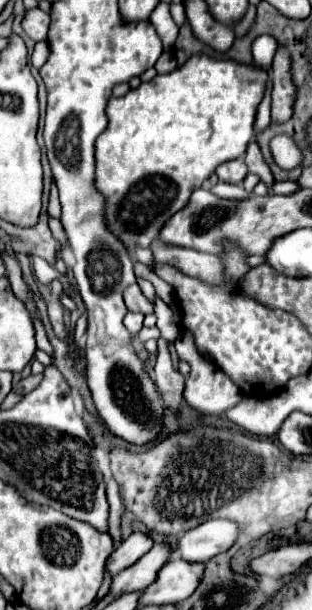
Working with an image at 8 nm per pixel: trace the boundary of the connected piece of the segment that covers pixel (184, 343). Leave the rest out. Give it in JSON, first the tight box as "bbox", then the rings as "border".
{"bbox":[175,329,247,415],"border":[[[187,329],[177,337],[175,341],[175,351],[179,355],[181,361],[187,361],[191,365],[191,373],[189,379],[185,381],[185,399],[191,407],[203,411],[203,413],[211,413],[211,415],[223,415],[231,409],[231,405],[237,405],[237,401],[245,401],[247,395],[239,391],[237,385],[233,385],[233,381],[221,373],[221,369],[217,369],[213,363],[203,361],[203,357],[199,355],[195,343],[193,343],[193,333],[189,333]]]}

